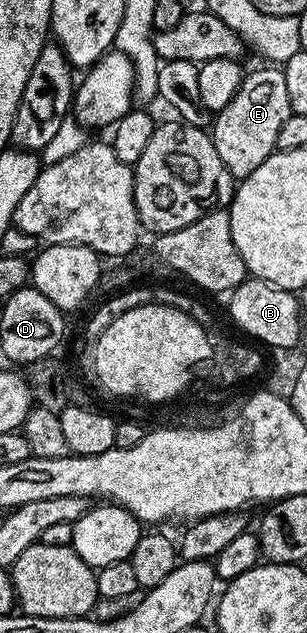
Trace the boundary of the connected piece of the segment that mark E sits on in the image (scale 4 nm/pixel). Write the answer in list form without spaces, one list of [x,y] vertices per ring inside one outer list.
[[[266,67],[255,73],[247,72],[243,76],[236,95],[228,103],[228,107],[217,110],[212,121],[212,136],[216,155],[224,163],[231,177],[241,179],[252,175],[264,159],[268,159],[278,149],[280,127],[290,118],[288,90],[284,84],[281,68]]]

